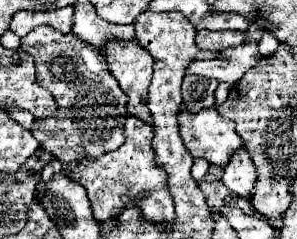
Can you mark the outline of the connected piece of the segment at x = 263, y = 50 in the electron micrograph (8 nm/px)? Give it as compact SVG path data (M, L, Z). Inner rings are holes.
M264 32L262 40L260 40L260 54L262 54L262 56L274 54L276 48L278 48L278 44L280 44L280 42L278 42L270 32Z

